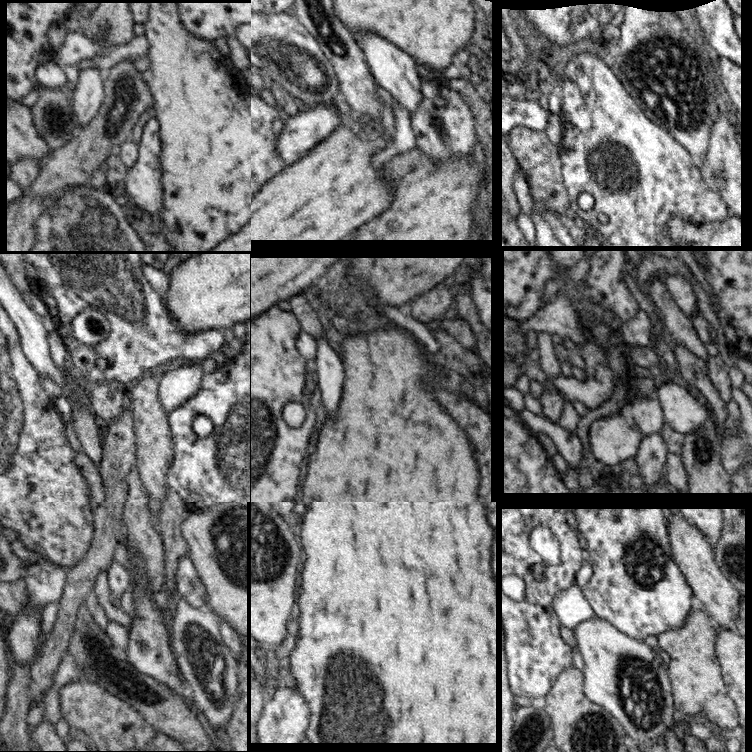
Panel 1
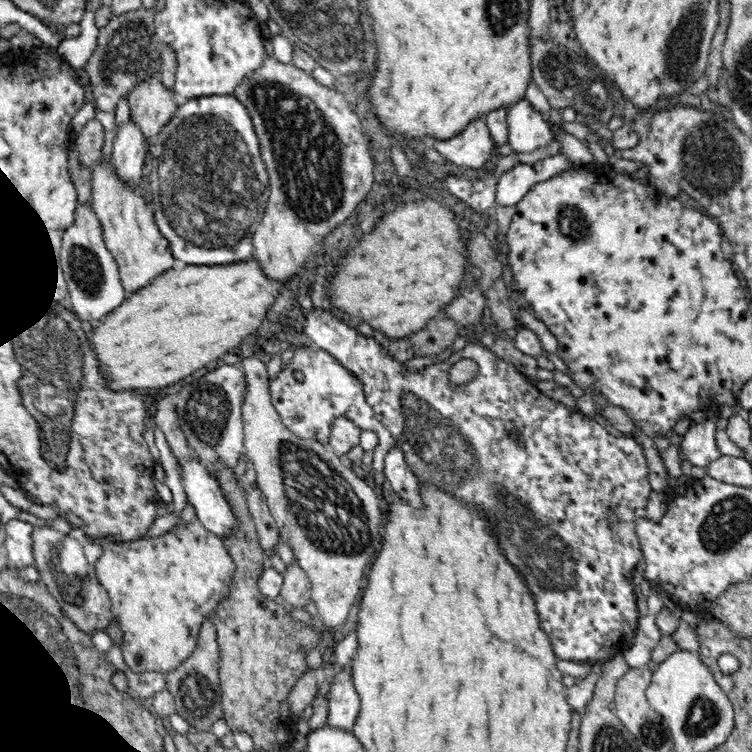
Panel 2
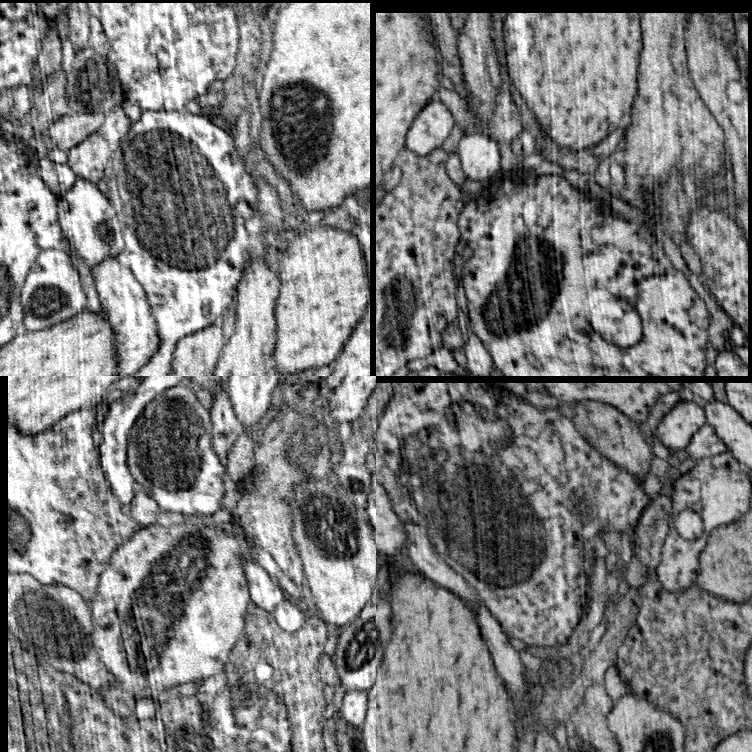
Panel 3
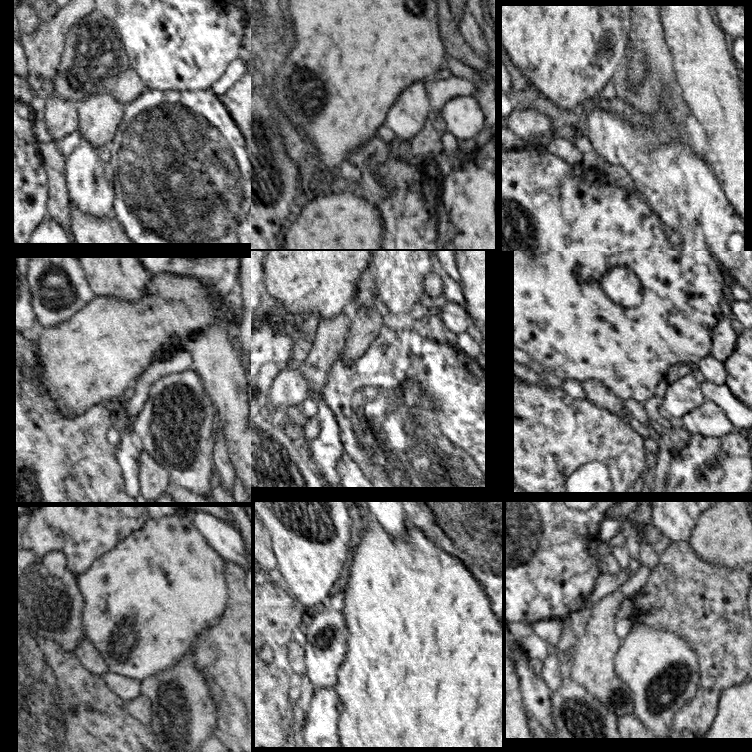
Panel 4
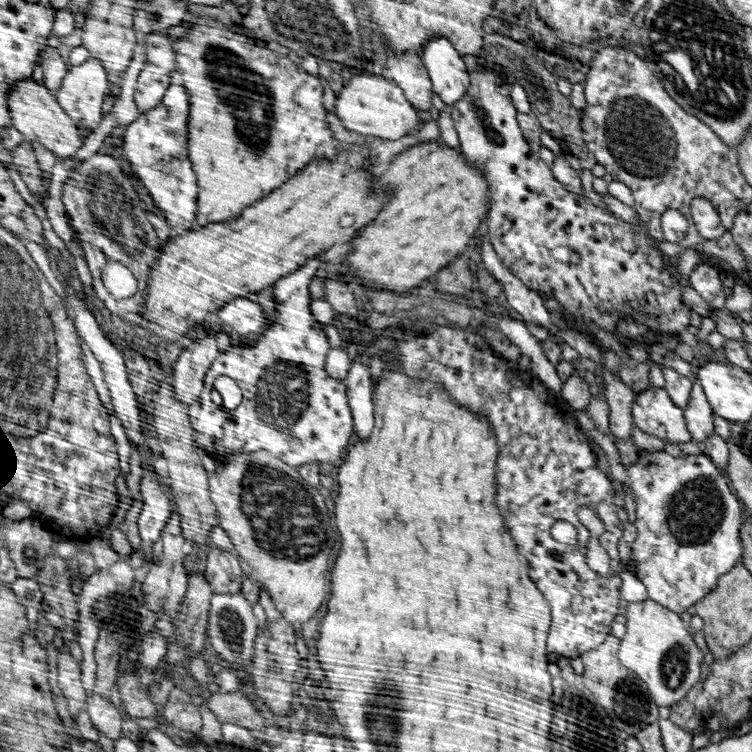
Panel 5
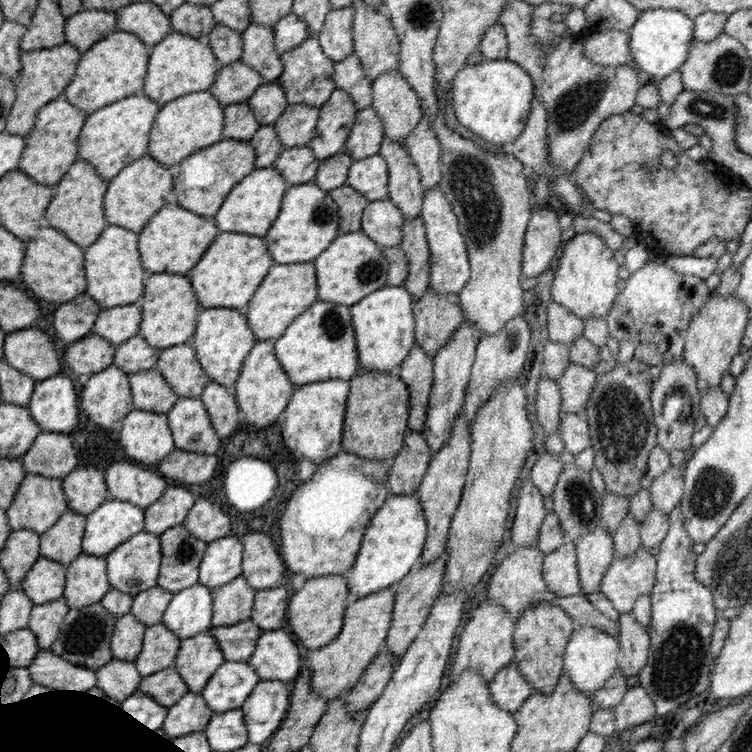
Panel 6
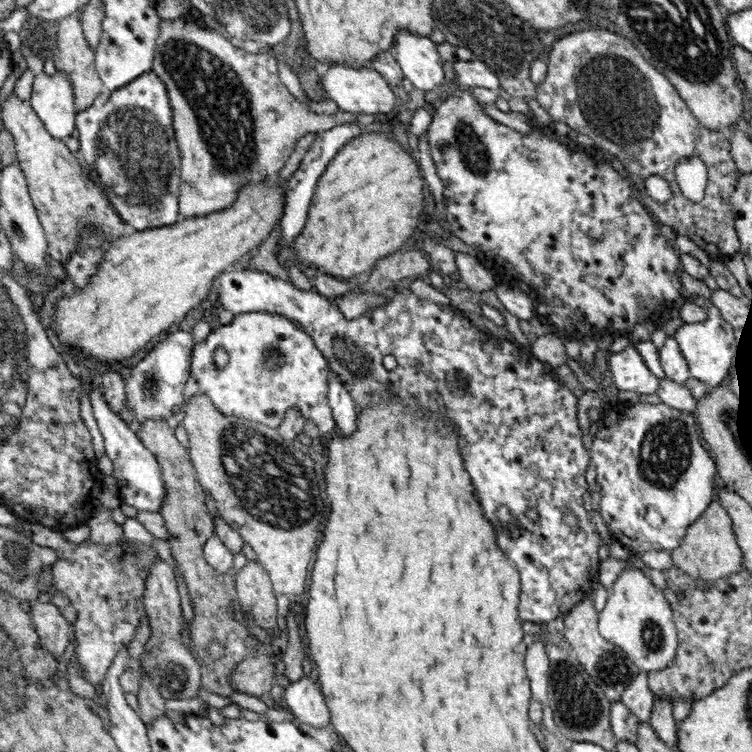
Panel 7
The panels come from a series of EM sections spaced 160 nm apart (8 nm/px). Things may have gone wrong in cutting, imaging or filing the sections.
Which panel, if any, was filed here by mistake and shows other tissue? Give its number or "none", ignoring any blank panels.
6

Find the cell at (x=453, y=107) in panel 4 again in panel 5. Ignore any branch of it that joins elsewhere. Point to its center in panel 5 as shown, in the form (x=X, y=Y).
(x=449, y=75)

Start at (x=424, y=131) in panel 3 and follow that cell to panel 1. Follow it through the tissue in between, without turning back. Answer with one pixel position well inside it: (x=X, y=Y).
(x=302, y=131)

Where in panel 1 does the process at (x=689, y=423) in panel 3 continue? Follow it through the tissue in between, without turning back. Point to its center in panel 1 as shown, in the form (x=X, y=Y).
(x=616, y=439)

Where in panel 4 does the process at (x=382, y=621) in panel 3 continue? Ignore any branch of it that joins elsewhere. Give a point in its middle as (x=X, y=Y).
(x=326, y=642)

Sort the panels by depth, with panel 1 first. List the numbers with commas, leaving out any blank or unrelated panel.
1, 5, 7, 2, 4, 3

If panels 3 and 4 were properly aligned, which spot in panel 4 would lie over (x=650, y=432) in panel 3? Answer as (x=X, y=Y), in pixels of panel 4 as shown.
(x=652, y=405)

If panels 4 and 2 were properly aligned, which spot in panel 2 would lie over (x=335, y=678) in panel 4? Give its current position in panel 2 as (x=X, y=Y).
(x=355, y=695)

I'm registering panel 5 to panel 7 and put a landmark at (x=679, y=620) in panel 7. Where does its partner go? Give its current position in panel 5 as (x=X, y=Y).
(x=694, y=666)

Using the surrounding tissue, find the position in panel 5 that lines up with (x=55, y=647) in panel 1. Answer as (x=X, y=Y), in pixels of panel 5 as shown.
(x=82, y=623)

